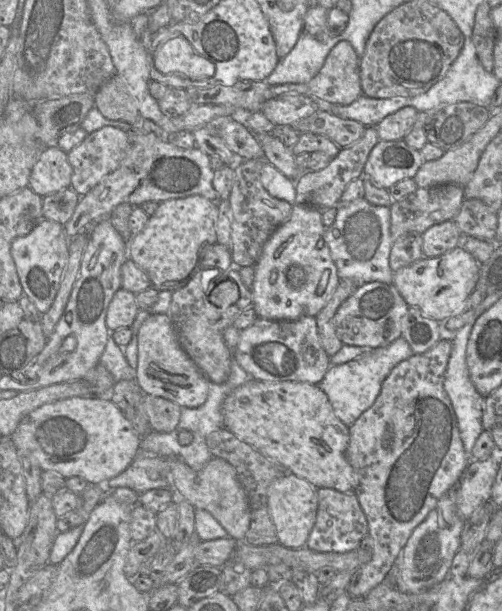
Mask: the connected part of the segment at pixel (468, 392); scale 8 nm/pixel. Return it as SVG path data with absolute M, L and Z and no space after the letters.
M473 317L465 326L457 331L452 342L452 350L444 378L444 390L451 401L453 410L457 417L460 437L463 442L465 452L470 459L475 442L484 430L482 417L484 413L485 397L477 391L472 383L466 363L467 344L476 319L477 317Z

